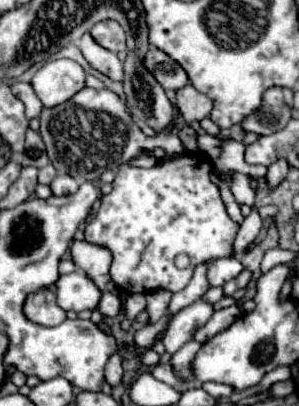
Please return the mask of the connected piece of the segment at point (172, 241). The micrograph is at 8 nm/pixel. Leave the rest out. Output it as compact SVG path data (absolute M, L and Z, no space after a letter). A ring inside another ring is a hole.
M185 153L175 159L159 161L151 169L129 165L119 167L119 173L113 181L113 191L101 199L101 207L97 211L95 221L89 223L85 229L85 241L111 251L113 261L109 275L125 295L149 293L155 289L167 289L171 293L181 291L189 283L197 263L231 255L233 239L239 225L227 215L219 189L209 181L211 171L211 159L205 153ZM179 253L189 255L191 265L187 269L175 267L173 261Z

